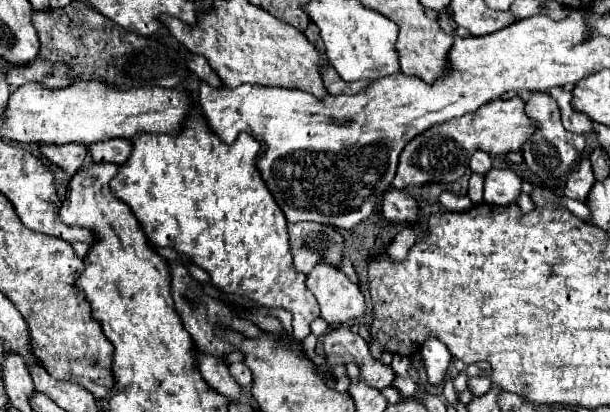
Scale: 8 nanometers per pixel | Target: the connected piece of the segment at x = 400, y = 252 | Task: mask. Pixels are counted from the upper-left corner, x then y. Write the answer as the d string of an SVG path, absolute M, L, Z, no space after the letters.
M409 225L409 227L405 227L405 229L401 229L397 235L395 235L395 239L391 241L391 245L387 247L387 253L389 253L389 257L393 257L395 261L401 261L401 259L405 259L407 257L407 251L411 249L411 245L415 243L415 233L413 233L413 227Z

